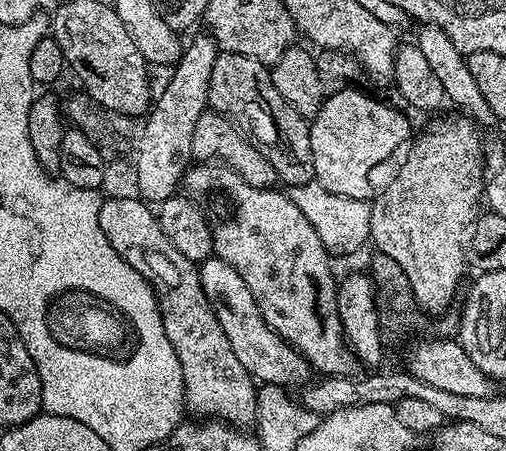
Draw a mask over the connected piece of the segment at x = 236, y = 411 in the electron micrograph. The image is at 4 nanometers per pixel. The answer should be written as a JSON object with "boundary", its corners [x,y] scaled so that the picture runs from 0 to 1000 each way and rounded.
{"boundary":[[[279,437],[215,439],[204,446],[198,461],[198,506],[206,523],[213,523],[213,541],[229,550],[233,565],[253,583],[304,641],[312,667],[312,690],[324,718],[324,745],[332,745],[332,763],[348,780],[360,818],[360,871],[364,900],[383,922],[413,922],[437,931],[460,947],[494,949],[502,945],[502,916],[510,867],[504,840],[466,798],[466,780],[458,780],[458,763],[451,763],[451,745],[443,745],[443,727],[435,727],[435,710],[427,710],[427,692],[419,692],[419,674],[411,674],[411,656],[395,630],[391,590],[364,559],[354,559],[348,541],[324,523],[312,494],[312,477]]]}

